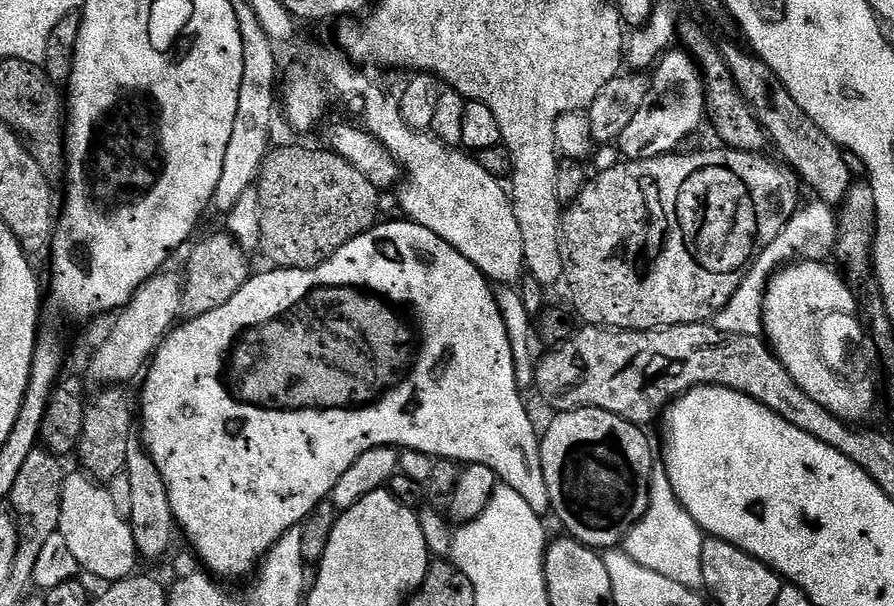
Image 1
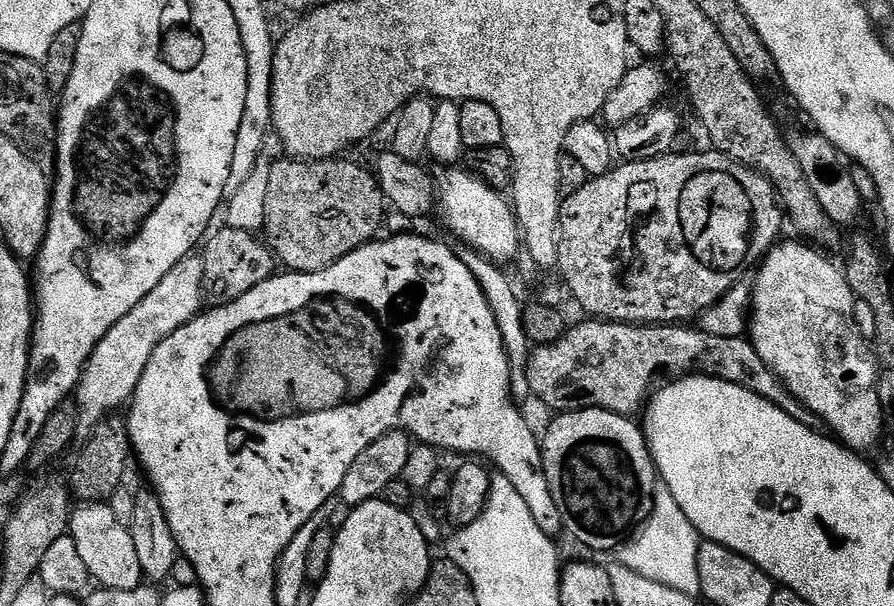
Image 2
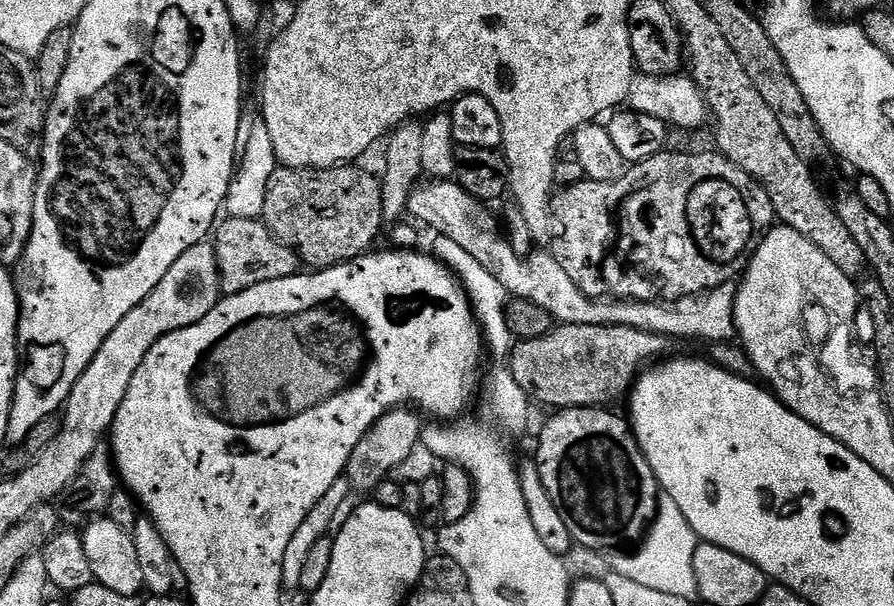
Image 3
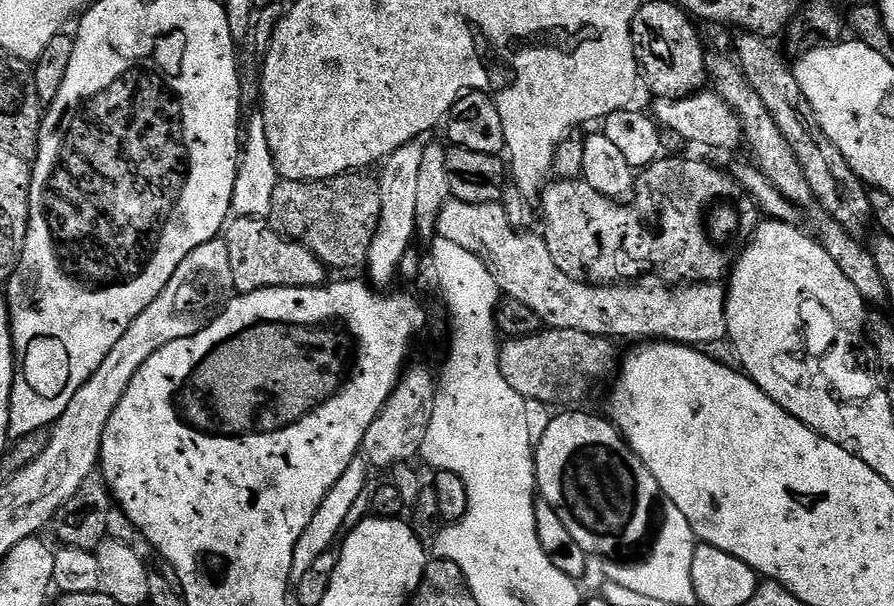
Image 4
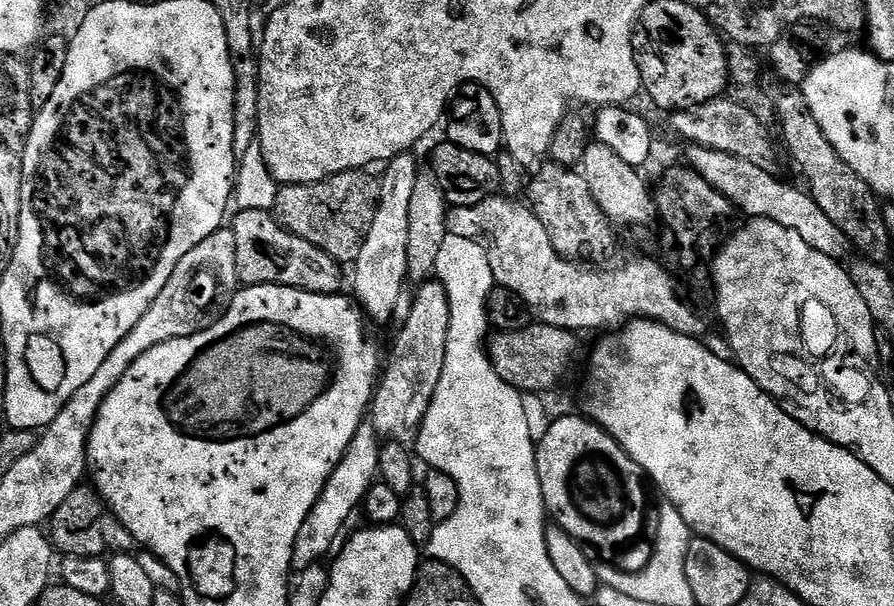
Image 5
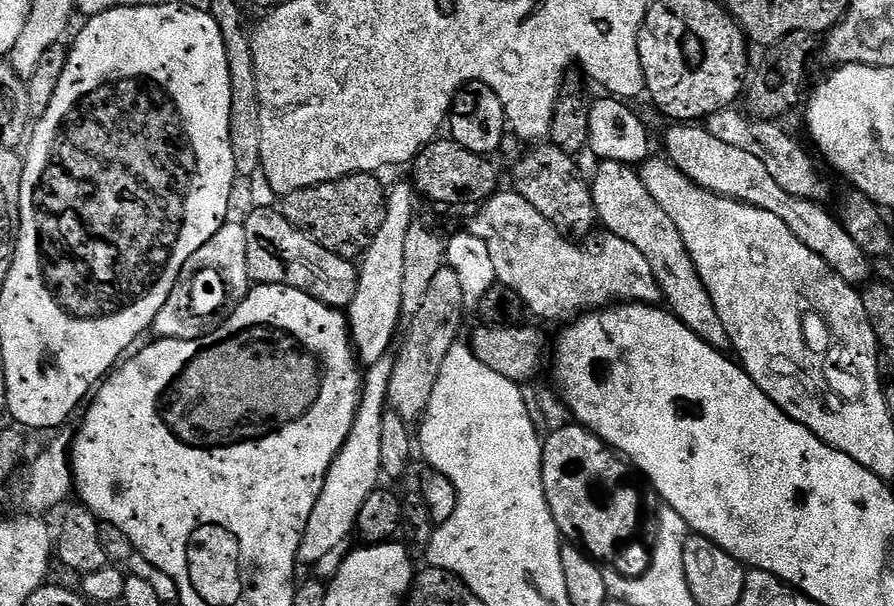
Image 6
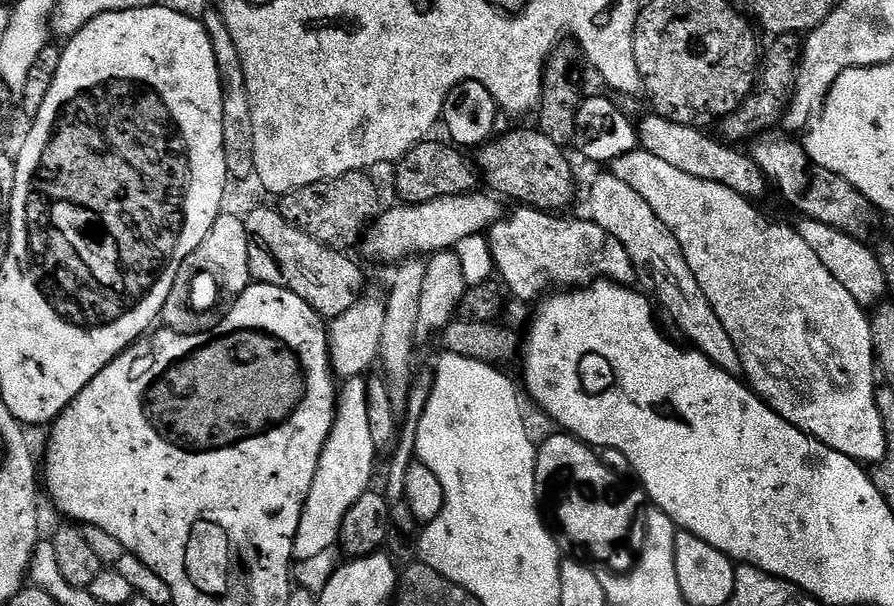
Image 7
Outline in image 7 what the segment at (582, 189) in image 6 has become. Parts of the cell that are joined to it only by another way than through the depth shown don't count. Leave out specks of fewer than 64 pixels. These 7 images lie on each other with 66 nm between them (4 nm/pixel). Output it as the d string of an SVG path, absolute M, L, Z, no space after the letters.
M516 126L489 140L479 149L478 172L497 197L509 196L512 200L520 200L516 202L521 205L556 214L564 210L560 208L570 207L576 196L569 153L550 142L544 132L532 128Z

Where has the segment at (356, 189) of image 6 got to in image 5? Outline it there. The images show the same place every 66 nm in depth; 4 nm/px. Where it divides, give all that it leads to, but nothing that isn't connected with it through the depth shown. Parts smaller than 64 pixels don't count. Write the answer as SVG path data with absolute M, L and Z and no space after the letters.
M357 170L334 174L313 184L283 185L277 194L274 215L286 231L306 238L306 242L318 246L341 265L351 265L362 250L362 242L366 242L366 234L370 234L380 201L379 179L368 174Z

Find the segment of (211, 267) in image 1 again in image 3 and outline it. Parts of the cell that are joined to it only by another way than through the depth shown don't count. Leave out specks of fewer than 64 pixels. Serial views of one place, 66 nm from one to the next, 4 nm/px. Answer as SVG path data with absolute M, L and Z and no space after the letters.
M221 219L214 232L214 247L220 271L220 291L224 296L245 292L246 289L258 286L262 282L290 278L297 275L302 268L302 261L294 249L287 248L282 241L277 240L268 225L259 219Z

